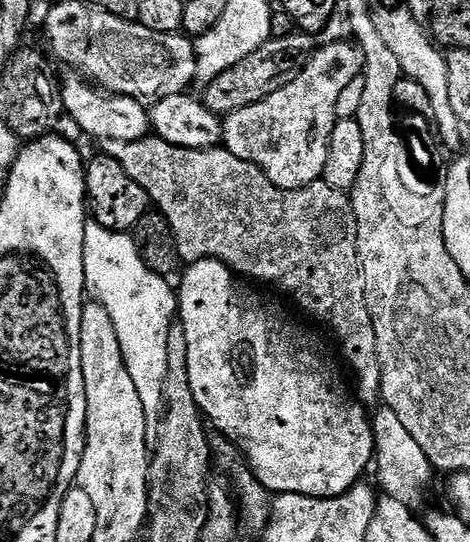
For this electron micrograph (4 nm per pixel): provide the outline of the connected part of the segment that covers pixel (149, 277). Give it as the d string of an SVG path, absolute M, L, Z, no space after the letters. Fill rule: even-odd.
M93 220L86 223L84 268L87 287L112 316L132 384L136 384L136 392L140 392L147 415L157 415L166 393L168 336L178 312L175 287L170 287L163 275L146 267L137 241L129 233L109 230Z

